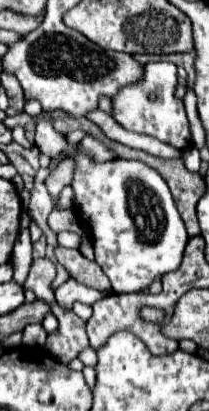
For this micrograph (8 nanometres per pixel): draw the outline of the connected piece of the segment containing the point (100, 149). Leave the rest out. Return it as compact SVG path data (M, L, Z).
M90 135L81 140L80 148L90 151L94 161L110 161L110 159L116 159L116 155L112 151L108 151L108 147L100 139L90 137Z

